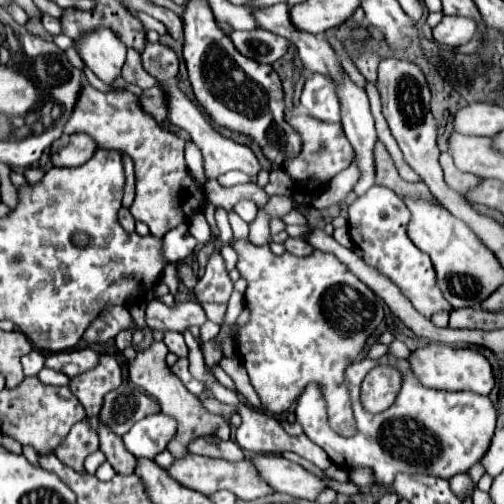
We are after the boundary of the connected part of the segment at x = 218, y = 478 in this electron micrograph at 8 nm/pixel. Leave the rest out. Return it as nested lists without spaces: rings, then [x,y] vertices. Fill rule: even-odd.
[[[185,455],[185,457],[179,457],[173,461],[171,467],[167,467],[169,475],[173,479],[177,479],[177,483],[193,489],[193,491],[199,491],[203,495],[213,495],[215,491],[221,491],[221,489],[227,489],[231,493],[235,493],[239,499],[259,499],[263,495],[269,495],[273,493],[273,489],[259,479],[257,471],[253,471],[251,463],[249,461],[239,461],[239,463],[231,463],[231,461],[225,461],[225,459],[211,459],[211,457],[201,457],[201,455]]]

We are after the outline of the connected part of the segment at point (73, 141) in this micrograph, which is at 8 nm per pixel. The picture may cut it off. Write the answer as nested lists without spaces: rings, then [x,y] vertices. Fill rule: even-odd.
[[[85,133],[63,135],[51,145],[51,161],[55,167],[79,167],[87,163],[95,151],[97,145]]]

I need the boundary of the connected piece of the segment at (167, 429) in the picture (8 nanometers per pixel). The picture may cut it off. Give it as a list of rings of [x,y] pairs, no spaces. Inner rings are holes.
[[[155,413],[133,425],[129,433],[125,433],[121,439],[127,451],[133,453],[135,457],[153,459],[159,451],[167,447],[167,443],[175,435],[175,429],[177,429],[175,419],[163,413]]]

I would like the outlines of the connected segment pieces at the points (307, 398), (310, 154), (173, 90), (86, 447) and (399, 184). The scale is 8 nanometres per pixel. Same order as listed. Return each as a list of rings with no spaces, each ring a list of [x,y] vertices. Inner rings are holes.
[[[387,353],[387,355],[381,357],[381,359],[377,359],[377,363],[375,363],[375,359],[371,359],[371,357],[365,355],[365,357],[357,359],[357,361],[347,369],[347,379],[345,379],[345,381],[347,381],[349,391],[351,391],[351,395],[353,395],[353,413],[355,413],[355,421],[357,421],[357,435],[353,435],[353,437],[341,437],[341,435],[335,435],[335,433],[331,431],[331,427],[327,425],[325,401],[323,401],[319,389],[313,387],[313,385],[309,385],[309,387],[305,389],[305,393],[299,397],[297,409],[295,409],[297,423],[305,429],[305,435],[307,435],[313,443],[317,443],[317,445],[329,455],[329,459],[331,459],[337,467],[341,467],[341,469],[345,467],[345,469],[349,469],[349,471],[351,471],[351,469],[357,469],[357,467],[367,467],[367,469],[371,469],[371,473],[373,473],[373,477],[375,477],[375,485],[379,485],[379,487],[389,487],[389,485],[393,485],[393,479],[395,479],[399,473],[405,473],[405,475],[435,475],[435,477],[441,477],[441,479],[451,479],[451,477],[457,475],[457,473],[467,473],[467,469],[469,469],[471,465],[475,465],[475,463],[481,459],[481,455],[485,455],[485,451],[487,451],[487,447],[489,447],[489,441],[491,441],[491,437],[493,437],[493,431],[495,431],[495,407],[493,407],[491,399],[489,399],[489,397],[483,397],[483,395],[477,395],[477,393],[473,393],[473,391],[457,391],[457,393],[453,393],[453,391],[433,391],[433,389],[421,387],[421,383],[417,383],[417,375],[411,373],[409,363],[407,363],[405,359],[399,359],[399,357],[391,355],[391,353]],[[377,363],[391,363],[391,365],[395,365],[395,367],[403,373],[403,387],[401,387],[401,391],[399,391],[399,395],[397,395],[397,401],[395,401],[387,411],[381,411],[381,413],[369,413],[369,411],[361,405],[359,391],[361,391],[361,381],[363,381],[363,377],[365,377]]]
[[[293,115],[289,125],[299,133],[301,137],[301,153],[293,159],[287,161],[287,175],[295,181],[295,183],[307,183],[307,181],[317,181],[319,185],[329,185],[331,179],[341,173],[343,169],[347,169],[353,161],[353,147],[351,143],[345,139],[345,133],[341,131],[339,123],[323,123],[317,121],[313,117],[307,115]]]
[[[163,81],[157,83],[157,85],[163,89],[163,95],[165,95],[165,101],[167,101],[167,109],[169,109],[167,121],[171,121],[179,129],[187,131],[191,141],[201,149],[203,159],[205,159],[205,175],[207,175],[207,179],[217,179],[219,175],[223,175],[223,173],[227,173],[231,169],[239,169],[239,171],[243,171],[247,175],[257,175],[259,173],[261,165],[259,165],[255,153],[247,145],[241,145],[241,143],[233,141],[233,139],[221,135],[211,125],[211,121],[205,117],[205,113],[177,85],[169,85],[169,83],[163,83]]]
[[[85,421],[73,425],[65,441],[55,449],[55,455],[75,471],[83,471],[83,461],[87,455],[99,449],[99,437],[89,429]]]
[[[377,141],[375,145],[375,167],[377,167],[377,183],[393,189],[397,195],[413,195],[413,197],[423,197],[423,199],[433,199],[425,183],[407,183],[399,177],[393,159],[389,157],[387,149],[383,143]]]

